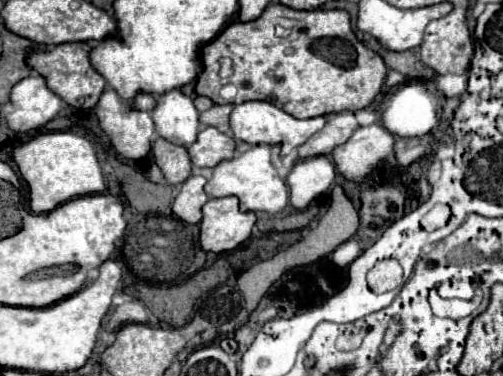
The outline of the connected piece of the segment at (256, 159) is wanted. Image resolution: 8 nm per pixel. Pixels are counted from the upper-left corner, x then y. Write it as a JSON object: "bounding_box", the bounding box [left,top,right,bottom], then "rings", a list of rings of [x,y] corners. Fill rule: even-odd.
{"bounding_box":[204,145,288,215],"rings":[[[254,145],[246,153],[226,159],[224,163],[218,163],[212,169],[212,177],[208,179],[204,191],[210,197],[228,197],[228,195],[238,197],[242,211],[254,211],[254,213],[262,211],[276,215],[282,213],[282,209],[288,205],[288,185],[272,167],[268,145]]]}

